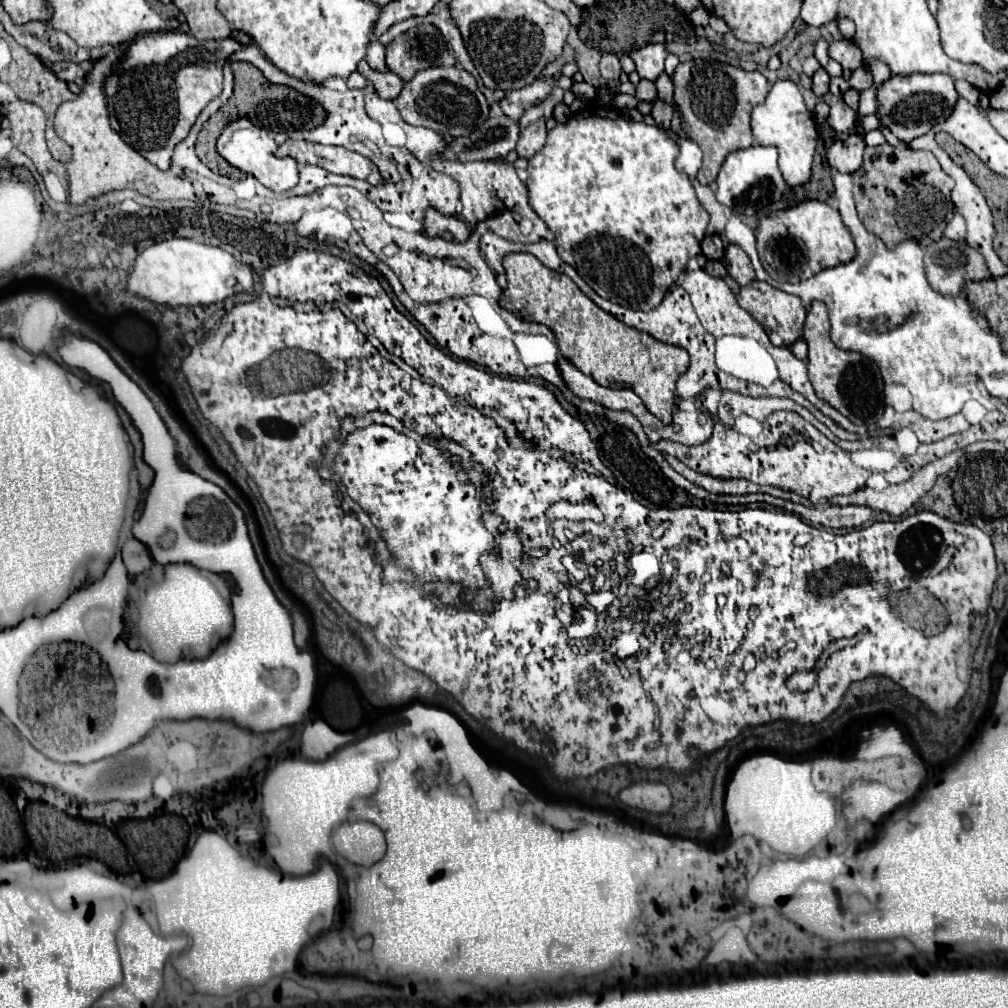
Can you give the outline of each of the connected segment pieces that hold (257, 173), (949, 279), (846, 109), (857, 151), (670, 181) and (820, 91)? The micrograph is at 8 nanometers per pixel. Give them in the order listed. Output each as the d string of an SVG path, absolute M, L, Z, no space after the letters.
M240 118L230 122L220 138L218 138L218 154L234 168L252 174L256 180L260 180L266 188L274 190L274 192L286 192L290 188L294 188L298 184L298 168L296 168L296 160L294 158L276 158L276 142L266 134L266 130L256 128L250 120Z
M940 238L924 254L926 278L942 296L958 296L966 280L984 280L986 262L966 242Z
M840 100L830 108L830 116L828 116L828 124L838 132L838 134L848 134L854 128L854 112L852 108Z
M848 134L842 140L836 140L828 146L826 158L832 168L838 172L856 172L862 164L862 152L864 152L864 140L858 134Z
M594 104L594 106L588 106L588 108L580 110L570 120L566 120L562 124L558 122L556 128L548 132L546 146L542 148L542 152L538 152L528 162L530 178L528 178L526 186L528 186L528 192L530 192L530 206L546 222L546 226L554 232L554 236L556 236L554 244L556 244L558 254L562 256L562 260L566 264L576 268L576 272L586 280L586 284L598 296L602 296L602 298L606 298L606 300L610 300L614 304L620 304L620 306L626 306L626 308L634 308L634 310L656 308L662 302L666 290L676 282L680 272L686 268L686 262L700 254L700 242L702 242L702 238L706 234L706 226L708 226L708 212L700 206L688 176L680 174L674 168L676 156L678 156L678 144L672 142L670 138L666 138L666 132L662 128L658 128L654 124L648 126L644 122L632 122L632 120L624 118L618 110Z
M820 68L814 76L812 76L812 92L816 96L824 96L828 92L828 84L830 84L830 76L824 68Z

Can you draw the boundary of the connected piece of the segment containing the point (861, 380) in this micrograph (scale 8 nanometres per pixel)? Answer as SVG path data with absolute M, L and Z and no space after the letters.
M812 302L804 324L804 340L808 344L808 376L820 400L828 402L850 422L872 426L884 414L884 384L876 362L858 352L840 350L830 340L830 320L822 302Z

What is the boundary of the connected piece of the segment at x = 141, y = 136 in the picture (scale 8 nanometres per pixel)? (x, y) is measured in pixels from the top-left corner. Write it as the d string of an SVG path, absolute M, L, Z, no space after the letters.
M180 30L136 34L136 38L124 46L120 62L104 78L104 94L112 130L120 134L128 146L132 146L156 168L168 170L174 146L188 136L200 110L222 92L222 66L226 58L240 48L242 46L232 38L200 42L194 36L184 34Z

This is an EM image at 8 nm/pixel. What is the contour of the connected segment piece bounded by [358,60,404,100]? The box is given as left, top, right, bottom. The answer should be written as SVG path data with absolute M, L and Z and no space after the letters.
M362 60L362 64L358 64L358 72L374 84L378 96L382 96L386 100L396 100L400 96L404 82L394 72L374 72L364 60Z

